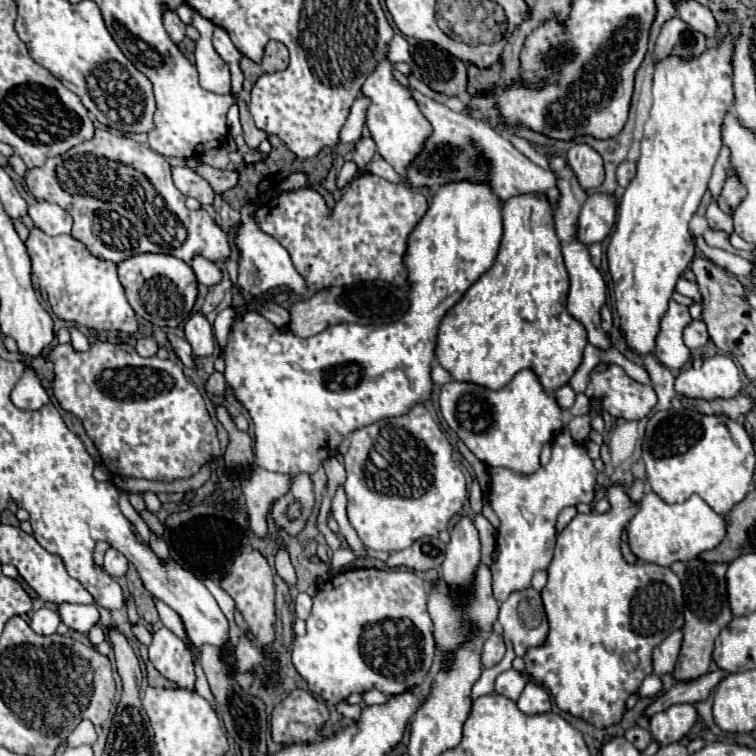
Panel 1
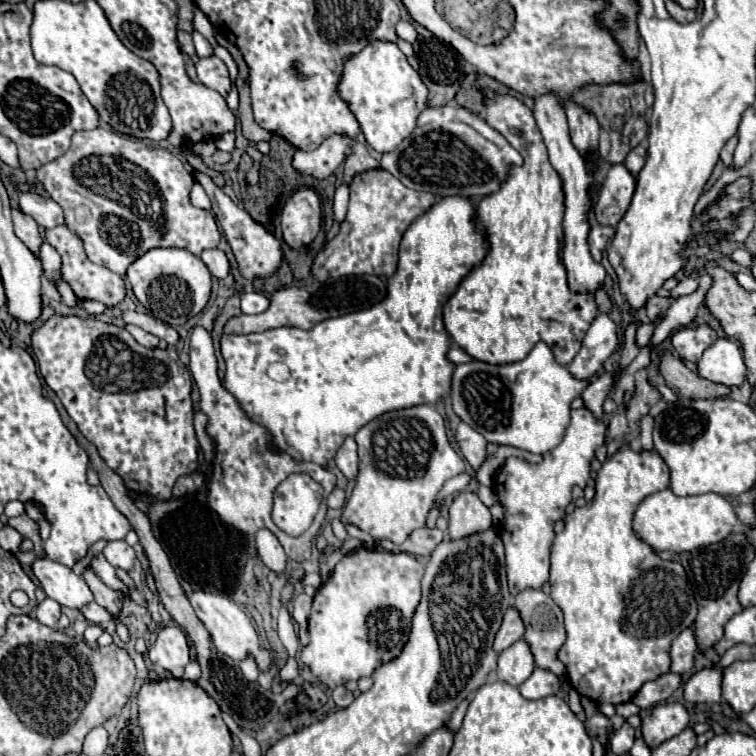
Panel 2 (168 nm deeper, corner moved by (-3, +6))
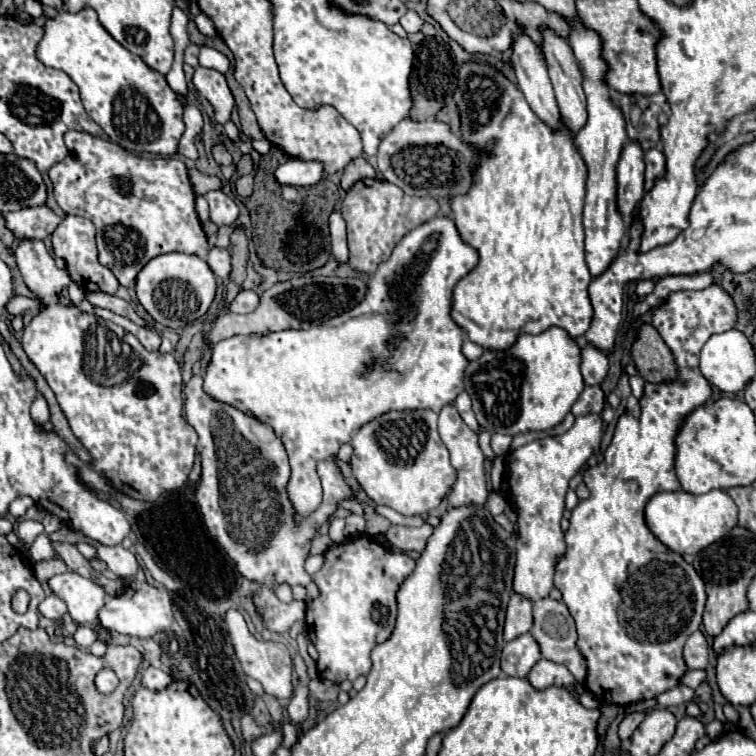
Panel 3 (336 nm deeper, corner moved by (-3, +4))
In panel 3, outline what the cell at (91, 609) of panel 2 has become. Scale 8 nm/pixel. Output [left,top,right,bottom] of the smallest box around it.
[99,580,173,638]

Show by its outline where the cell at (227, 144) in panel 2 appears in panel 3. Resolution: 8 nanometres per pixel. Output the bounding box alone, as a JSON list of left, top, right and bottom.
[193,66,235,124]

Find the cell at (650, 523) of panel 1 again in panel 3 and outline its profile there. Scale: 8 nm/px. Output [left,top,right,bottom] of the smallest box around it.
[645,490,737,554]

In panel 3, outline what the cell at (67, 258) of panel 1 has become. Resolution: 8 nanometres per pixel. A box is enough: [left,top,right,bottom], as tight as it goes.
[51,216,119,294]

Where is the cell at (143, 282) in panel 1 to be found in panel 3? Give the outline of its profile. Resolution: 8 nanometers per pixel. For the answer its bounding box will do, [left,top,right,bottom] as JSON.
[135,252,217,330]

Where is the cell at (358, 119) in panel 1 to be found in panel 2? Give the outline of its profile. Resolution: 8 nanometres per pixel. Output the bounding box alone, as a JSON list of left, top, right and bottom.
[293,134,351,178]

